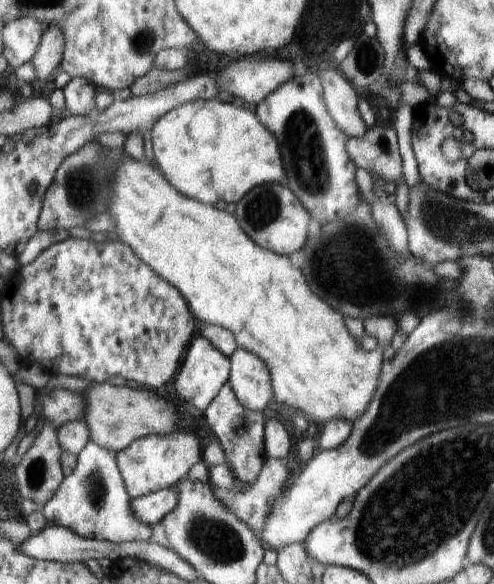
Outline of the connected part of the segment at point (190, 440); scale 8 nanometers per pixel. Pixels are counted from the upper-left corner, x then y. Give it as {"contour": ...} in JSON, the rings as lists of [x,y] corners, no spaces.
{"contour":[[[176,429],[170,435],[148,435],[133,441],[126,449],[115,454],[117,467],[124,479],[131,499],[174,486],[187,477],[188,471],[201,461],[203,450],[194,430]]]}

